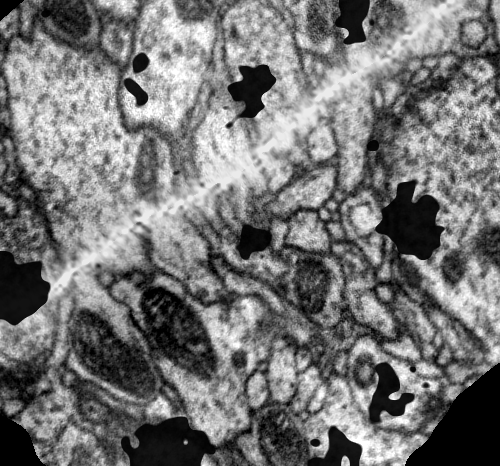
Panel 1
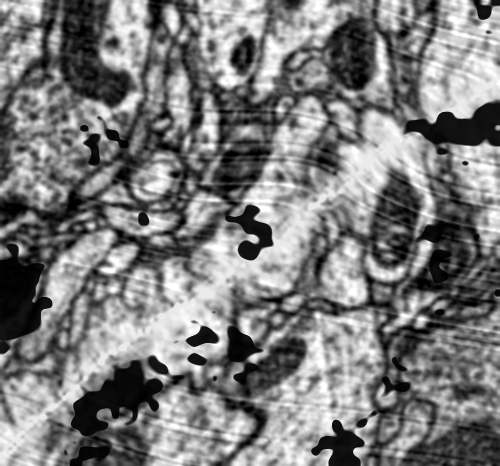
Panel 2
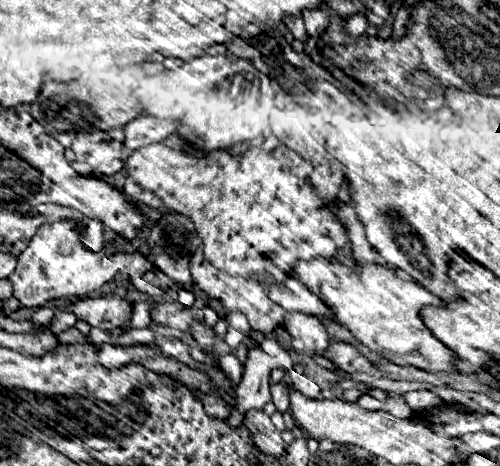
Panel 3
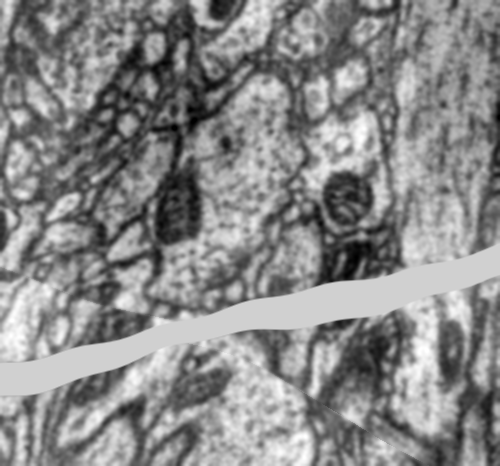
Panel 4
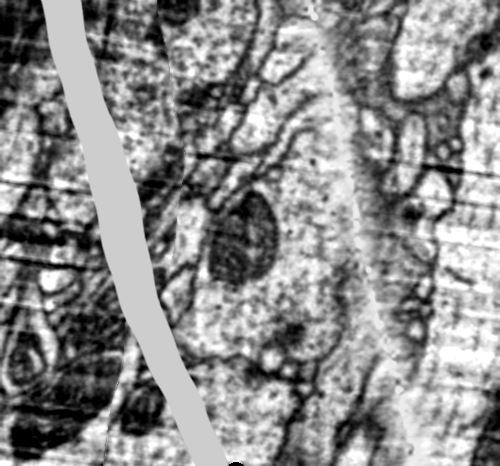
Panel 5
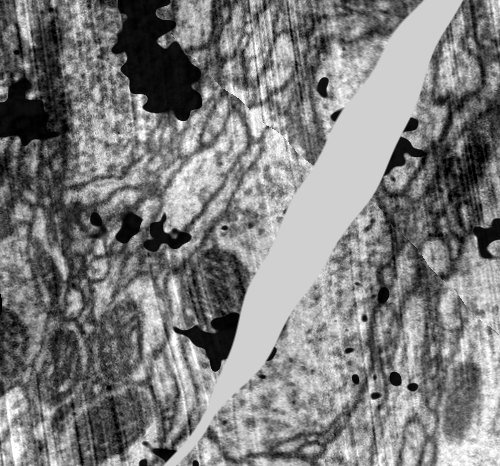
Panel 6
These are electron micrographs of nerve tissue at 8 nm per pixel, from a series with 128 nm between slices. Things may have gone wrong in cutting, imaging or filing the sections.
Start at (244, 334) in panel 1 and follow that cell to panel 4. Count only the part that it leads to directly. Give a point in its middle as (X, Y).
(347, 144)

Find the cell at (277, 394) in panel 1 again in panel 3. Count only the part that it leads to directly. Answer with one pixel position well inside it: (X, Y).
(251, 214)

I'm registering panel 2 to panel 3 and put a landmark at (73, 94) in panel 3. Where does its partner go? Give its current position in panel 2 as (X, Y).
(371, 73)

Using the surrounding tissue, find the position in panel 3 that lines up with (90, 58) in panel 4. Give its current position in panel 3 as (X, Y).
(188, 382)

